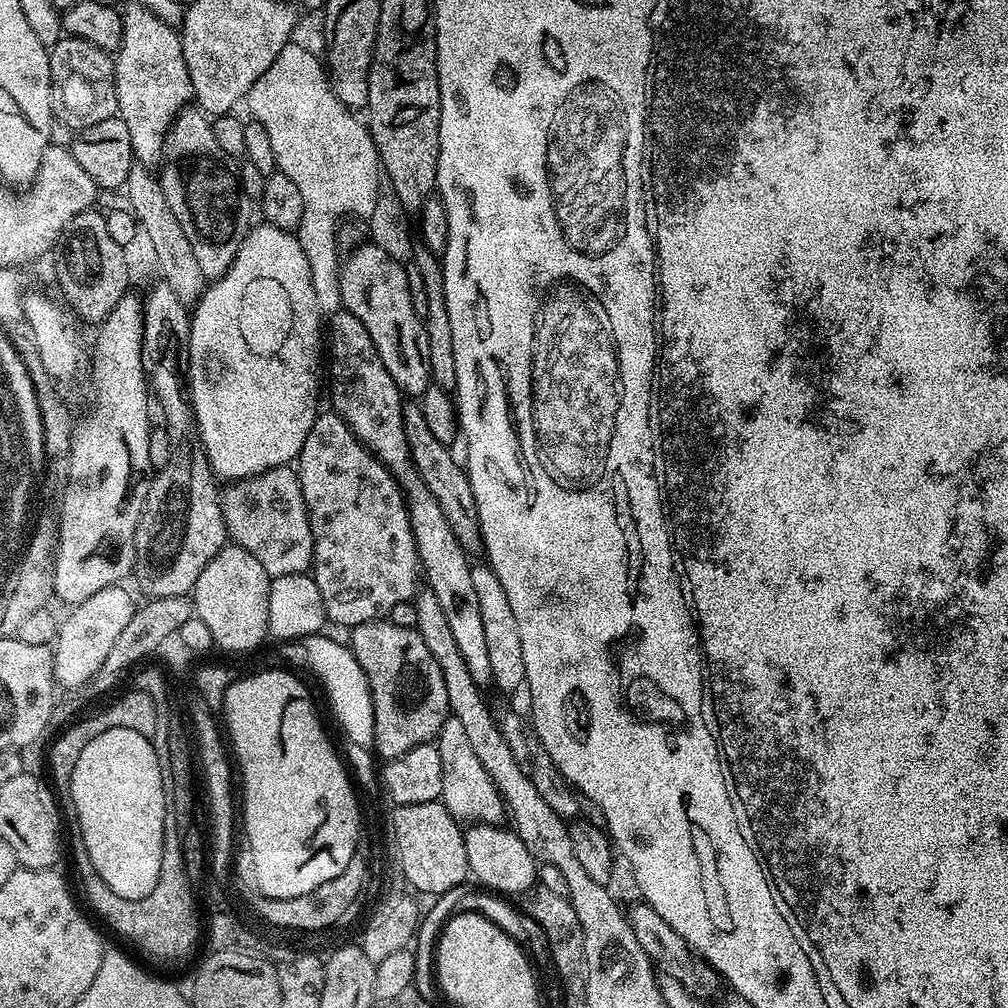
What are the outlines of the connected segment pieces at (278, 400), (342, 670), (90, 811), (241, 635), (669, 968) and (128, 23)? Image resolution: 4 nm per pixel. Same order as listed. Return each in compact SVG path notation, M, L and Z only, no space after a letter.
M265 222L258 224L257 228L252 228L249 232L247 229L241 235L238 254L234 258L230 270L226 270L226 274L211 281L200 293L199 300L191 309L190 323L186 333L186 376L188 372L194 432L198 437L200 447L204 449L208 465L212 468L212 475L224 482L244 480L248 476L257 476L259 472L265 472L271 468L291 465L299 457L302 442L306 442L306 434L310 434L310 426L314 426L318 409L321 407L319 404L320 340L322 344L320 319L322 319L322 313L314 298L314 282L310 282L310 262L306 262L306 254L300 245L299 235L275 228Z
M321 632L291 640L281 645L282 656L294 666L312 670L326 688L330 708L340 724L346 740L351 744L371 747L373 745L374 718L372 693L365 672L358 666L348 646L337 644Z
M111 728L99 732L78 754L70 782L70 794L80 823L85 852L96 871L115 894L126 899L146 898L160 881L162 858L166 855L163 819L166 818L166 798L163 796L162 770L158 754L149 737L129 728Z
M225 546L206 566L194 582L190 599L194 614L206 622L212 643L228 652L248 652L268 636L268 603L270 577L262 570L262 562L244 548Z
M636 902L627 909L626 915L634 930L634 938L638 938L638 946L642 946L642 950L648 955L648 960L657 973L670 978L678 978L678 982L682 982L682 986L686 986L690 994L694 994L702 1001L712 1002L721 995L722 977L720 973L713 970L704 961L704 957L691 948L686 938L682 938L682 934L678 934L678 930L674 930L674 926L670 926L670 922L666 922L666 918L658 914L658 910L654 910L649 904Z
M133 2L128 9L125 7L122 15L122 42L114 53L116 110L122 122L126 122L126 130L130 130L135 163L156 166L160 162L164 135L168 133L173 118L194 100L186 58L183 57L181 33L139 2Z

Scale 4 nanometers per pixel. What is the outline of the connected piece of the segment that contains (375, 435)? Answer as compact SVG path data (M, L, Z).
M341 310L331 320L332 333L329 336L327 333L326 336L327 343L328 340L332 343L331 411L338 413L348 423L352 433L392 471L392 475L400 483L400 489L408 501L412 533L420 555L420 567L427 591L438 598L442 611L446 614L446 622L454 634L454 642L458 645L462 659L466 661L466 670L470 670L470 678L474 678L478 685L491 685L492 671L486 650L486 633L482 627L482 614L478 611L474 582L470 579L470 556L464 551L458 538L454 538L454 530L450 530L450 522L446 522L442 506L438 506L434 494L430 494L408 457L406 430L402 430L405 401L400 387L394 382L394 378L390 378L390 370L382 366L382 358L378 358L378 350L370 342L366 326L362 326L362 322L354 318L354 314Z

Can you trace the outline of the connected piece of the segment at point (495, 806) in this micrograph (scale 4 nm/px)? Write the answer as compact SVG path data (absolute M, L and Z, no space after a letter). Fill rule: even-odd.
M449 715L448 721L436 735L435 741L438 754L442 754L442 794L440 800L450 810L455 820L474 824L503 825L506 820L506 809L500 792L494 786L490 774L486 774L478 754L474 754L474 746L466 735L466 730L458 718Z

